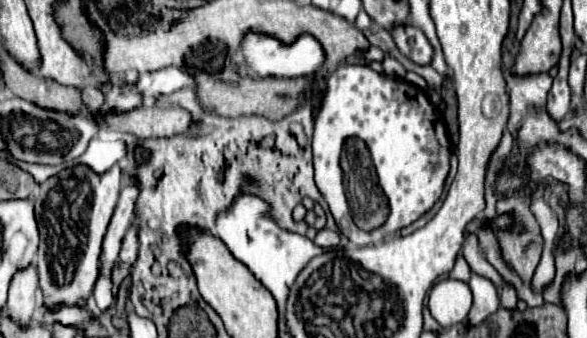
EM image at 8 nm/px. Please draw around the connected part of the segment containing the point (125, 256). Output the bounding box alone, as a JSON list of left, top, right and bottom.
[119,225,137,265]

